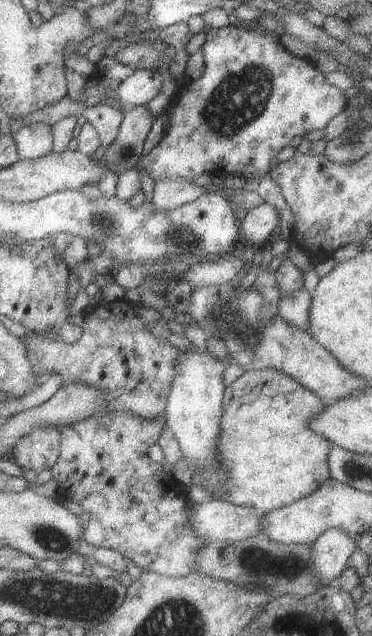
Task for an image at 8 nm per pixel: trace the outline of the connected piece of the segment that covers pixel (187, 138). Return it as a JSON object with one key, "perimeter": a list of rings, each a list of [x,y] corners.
{"perimeter":[[[224,26],[206,31],[204,73],[198,80],[190,79],[179,89],[169,103],[169,125],[163,141],[151,151],[145,152],[139,163],[112,182],[111,192],[117,199],[128,201],[141,191],[141,170],[155,181],[178,178],[195,181],[199,175],[238,175],[248,179],[262,179],[271,170],[273,159],[290,145],[297,136],[306,136],[310,131],[325,129],[327,123],[348,106],[348,94],[325,80],[324,73],[308,58],[300,59],[289,51],[281,37],[273,36],[268,29],[258,27]]]}

